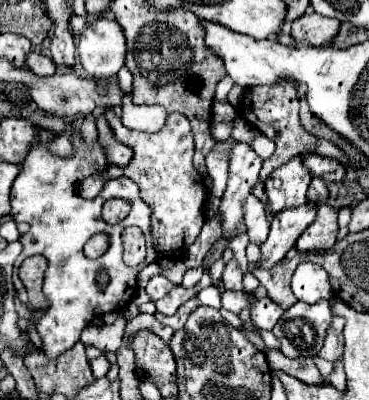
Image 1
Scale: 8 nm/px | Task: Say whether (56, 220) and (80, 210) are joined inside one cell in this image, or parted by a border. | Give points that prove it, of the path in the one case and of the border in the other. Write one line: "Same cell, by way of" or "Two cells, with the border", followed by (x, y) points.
Same cell, by way of (70, 212)

